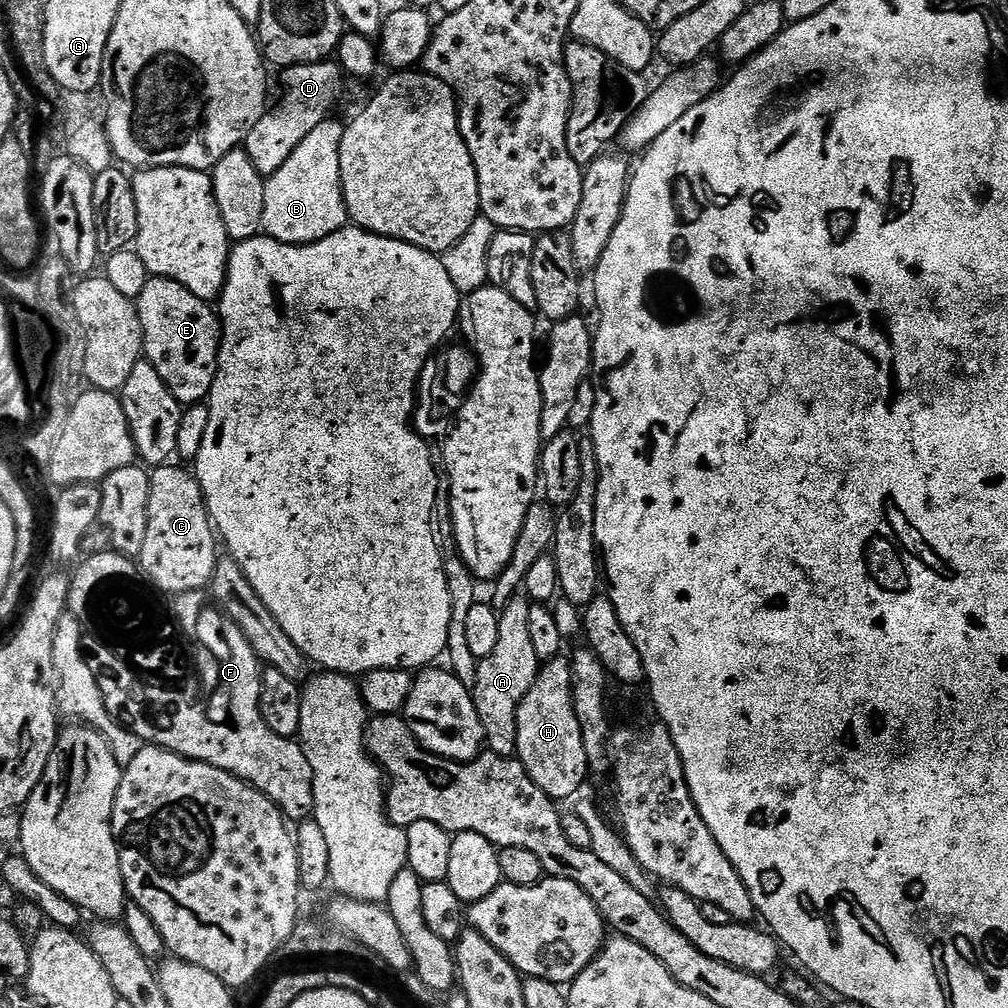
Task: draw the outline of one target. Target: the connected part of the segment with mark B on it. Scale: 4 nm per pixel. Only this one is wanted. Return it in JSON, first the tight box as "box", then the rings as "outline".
{"box":[263,118,349,244],"outline":[[[335,118],[324,120],[282,162],[282,170],[267,177],[263,231],[283,244],[313,244],[349,223],[340,177],[340,143],[345,125]]]}

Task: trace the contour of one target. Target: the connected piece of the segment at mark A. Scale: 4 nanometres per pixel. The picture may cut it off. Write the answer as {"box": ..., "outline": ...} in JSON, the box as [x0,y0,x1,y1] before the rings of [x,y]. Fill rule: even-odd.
{"box":[470,595,542,757],"outline":[[[519,595],[499,609],[498,642],[491,654],[477,663],[476,681],[470,690],[478,718],[482,718],[487,751],[510,757],[515,757],[518,746],[518,706],[542,667],[530,638],[530,601],[527,595]]]}

